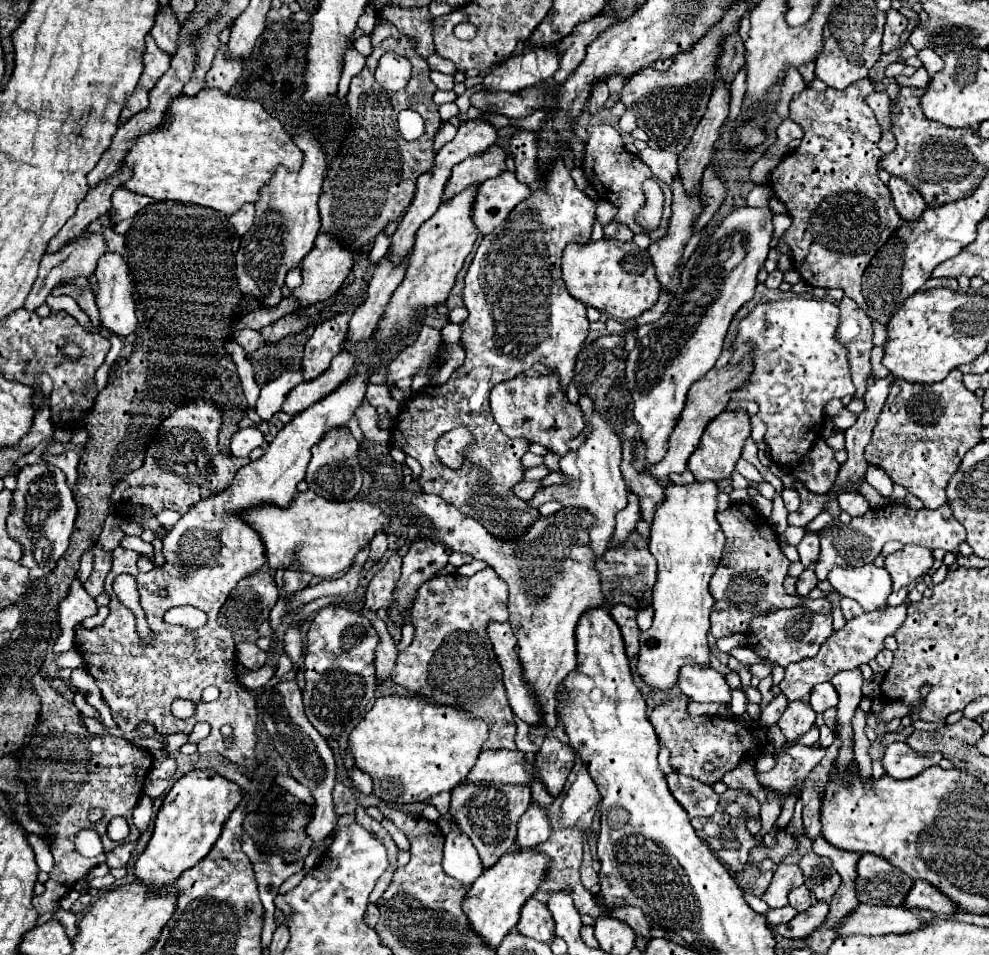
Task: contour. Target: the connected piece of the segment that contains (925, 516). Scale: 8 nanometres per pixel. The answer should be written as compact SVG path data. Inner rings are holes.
M888 503L886 507L880 507L880 509L886 509L882 513L876 513L876 511L868 511L864 517L854 517L850 521L850 525L834 525L830 527L826 533L822 531L820 533L820 545L822 545L822 553L820 553L820 559L816 563L816 577L818 581L826 581L828 579L828 571L832 567L862 567L862 565L868 565L872 563L884 543L896 539L896 541L902 541L902 543L910 543L910 545L922 545L922 547L928 547L928 549L936 549L936 547L942 547L946 551L958 551L960 543L966 541L966 531L964 527L956 521L956 517L952 515L952 509L948 505L942 505L938 509L920 509L920 511L912 511L904 505L898 505L898 503Z

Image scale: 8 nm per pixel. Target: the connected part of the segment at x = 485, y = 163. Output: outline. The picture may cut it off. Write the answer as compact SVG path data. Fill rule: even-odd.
M494 143L494 147L488 147L488 151L484 151L480 155L472 155L472 157L464 159L462 163L458 163L452 169L450 181L446 183L444 201L452 199L454 195L464 191L472 183L482 183L486 179L492 179L492 177L498 177L500 173L504 173L506 157L508 157L506 147L500 143Z

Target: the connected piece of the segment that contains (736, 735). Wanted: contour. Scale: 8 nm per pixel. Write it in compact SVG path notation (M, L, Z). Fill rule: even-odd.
M680 695L672 703L656 707L650 715L650 723L654 725L658 741L670 749L670 767L674 771L692 775L706 785L714 785L714 783L722 781L724 773L734 769L746 753L750 753L754 749L760 751L758 743L764 739L764 733L754 735L754 729L740 725L736 721L736 717L730 717L730 719L722 719L716 715L714 717L710 717L710 715L688 717L686 707L688 707L688 697ZM705 761L714 763L714 767L716 767L714 773L704 773Z

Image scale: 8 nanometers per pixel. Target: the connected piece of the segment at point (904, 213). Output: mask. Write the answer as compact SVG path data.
M892 177L888 187L892 191L892 201L898 215L908 223L920 219L920 215L926 209L926 203L920 197L920 193L912 185L908 185L904 179L898 179L898 177Z

